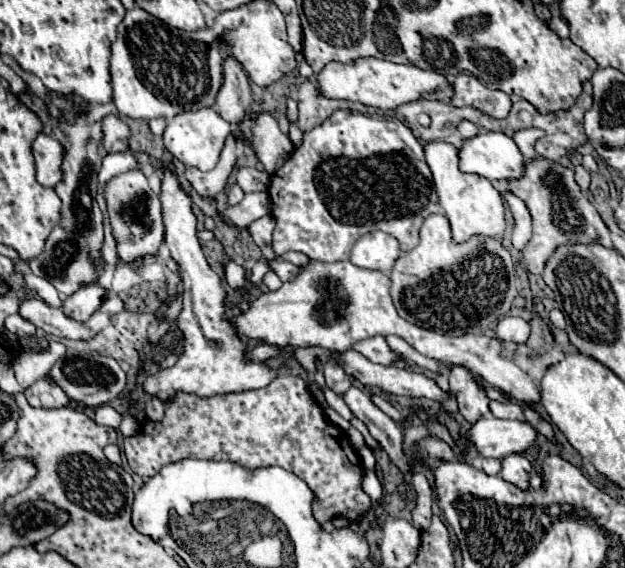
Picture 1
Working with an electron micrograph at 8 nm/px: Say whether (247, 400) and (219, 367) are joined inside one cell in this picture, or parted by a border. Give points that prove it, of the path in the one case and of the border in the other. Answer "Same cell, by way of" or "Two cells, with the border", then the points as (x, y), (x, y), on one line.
Two cells, with the border (166, 405), (171, 403), (179, 392), (194, 394), (198, 397), (213, 397), (261, 389), (269, 385), (281, 372)

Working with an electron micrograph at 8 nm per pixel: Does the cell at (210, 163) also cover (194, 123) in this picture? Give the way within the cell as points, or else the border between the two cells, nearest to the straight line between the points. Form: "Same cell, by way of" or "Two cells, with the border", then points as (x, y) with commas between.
Same cell, by way of (207, 145)

